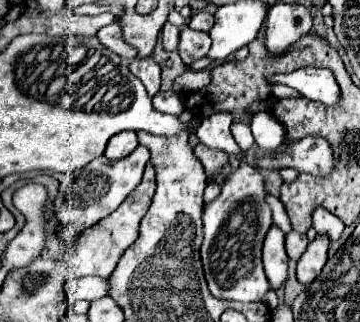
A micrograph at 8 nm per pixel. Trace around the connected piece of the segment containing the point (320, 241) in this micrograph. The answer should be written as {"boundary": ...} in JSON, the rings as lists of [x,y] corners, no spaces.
{"boundary":[[[317,235],[297,261],[297,279],[303,285],[309,285],[323,269],[327,261],[327,249],[329,249],[329,237],[327,235]]]}

